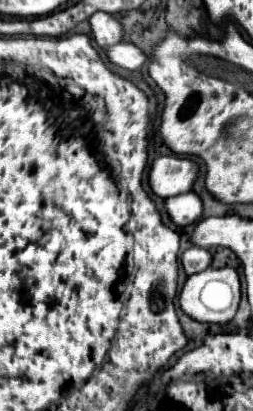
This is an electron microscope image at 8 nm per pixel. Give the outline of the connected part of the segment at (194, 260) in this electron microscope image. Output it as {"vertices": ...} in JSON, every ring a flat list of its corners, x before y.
{"vertices":[[190,247,182,253,182,267,186,275,204,271,210,265,210,261,212,261,212,255,202,247]]}

